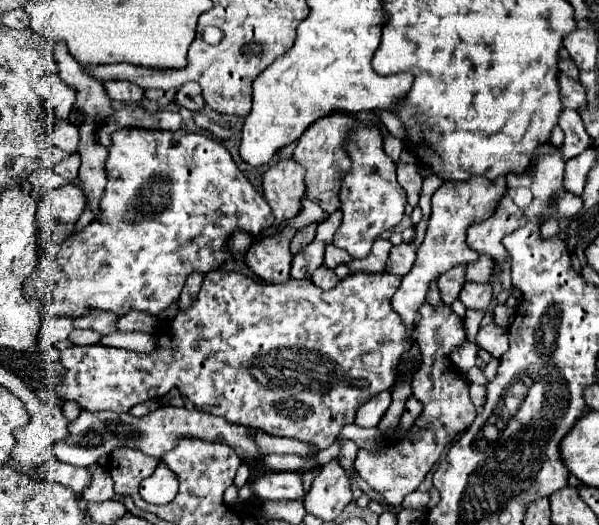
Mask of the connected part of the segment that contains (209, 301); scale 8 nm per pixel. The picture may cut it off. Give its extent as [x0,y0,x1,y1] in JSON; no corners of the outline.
[55,270,409,450]

